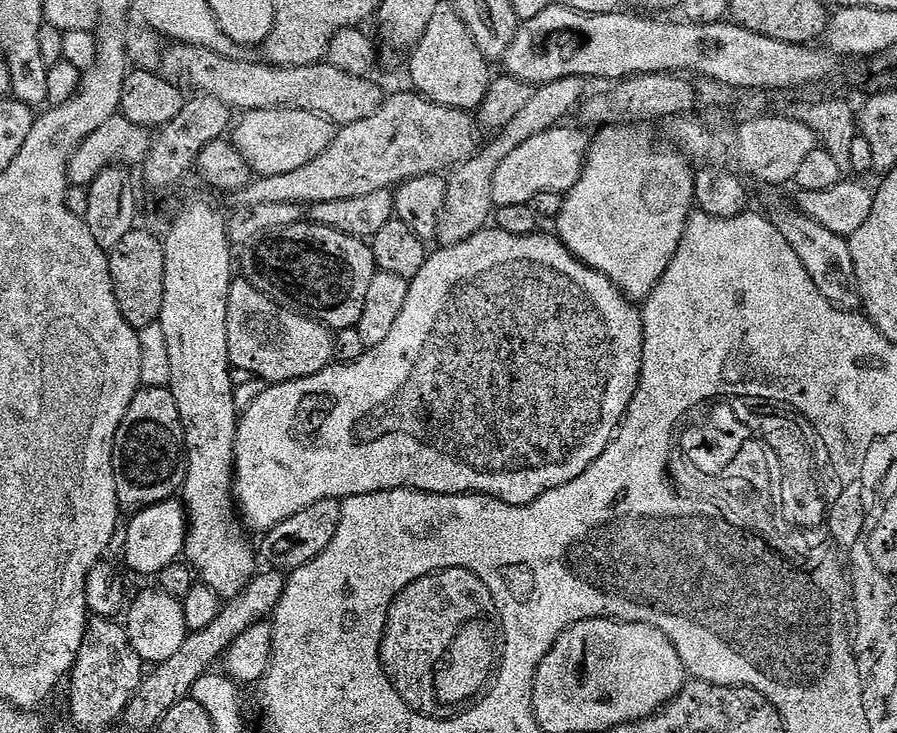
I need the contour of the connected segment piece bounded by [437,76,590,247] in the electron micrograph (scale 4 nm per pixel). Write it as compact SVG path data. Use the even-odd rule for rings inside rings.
M571 76L541 85L533 91L529 105L525 107L510 122L508 126L499 131L498 138L488 143L472 156L471 159L457 165L447 177L447 204L444 207L444 218L441 229L437 232L437 239L441 247L452 247L460 245L474 234L481 232L489 225L494 214L495 204L493 202L494 175L498 168L523 142L537 137L561 125L572 110L583 103L582 98L588 90L589 79L584 76Z

